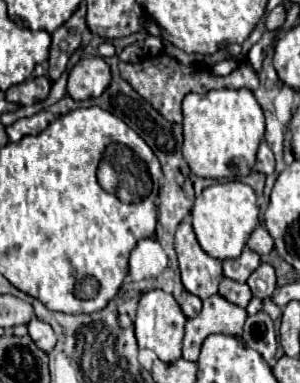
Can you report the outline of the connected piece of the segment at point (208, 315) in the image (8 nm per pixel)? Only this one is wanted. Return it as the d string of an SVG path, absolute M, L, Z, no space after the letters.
M213 295L203 301L203 309L195 319L187 319L185 323L185 339L183 339L183 357L189 361L197 361L201 343L211 333L229 333L241 335L247 319L247 311L221 295Z

